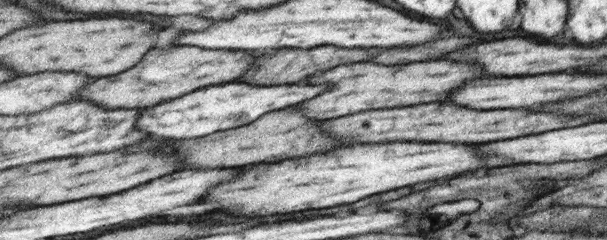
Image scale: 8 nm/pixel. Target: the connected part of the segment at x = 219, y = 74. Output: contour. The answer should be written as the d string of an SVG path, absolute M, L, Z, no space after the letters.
M174 46L168 50L150 50L146 58L126 74L100 78L92 82L82 94L82 100L98 102L110 110L118 108L146 108L166 100L174 100L188 92L194 92L214 82L232 82L246 72L252 54L248 52L230 52L230 50L202 50L198 46Z

